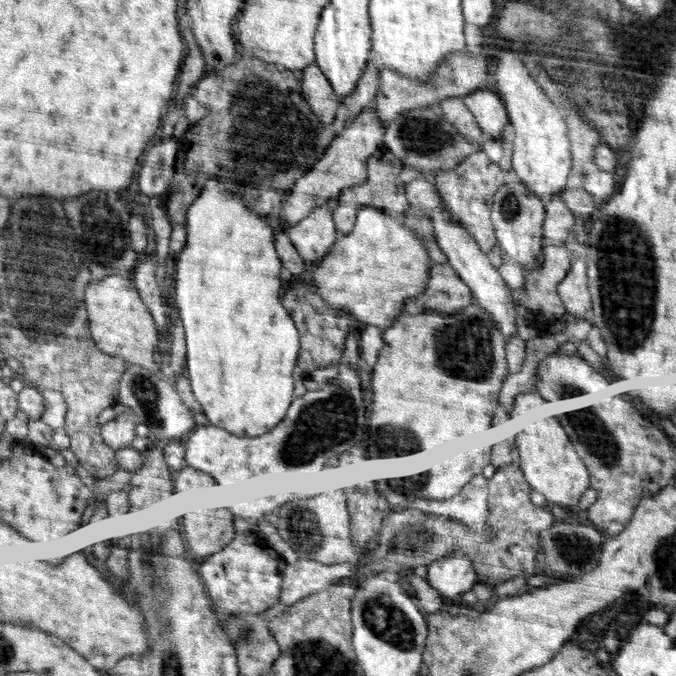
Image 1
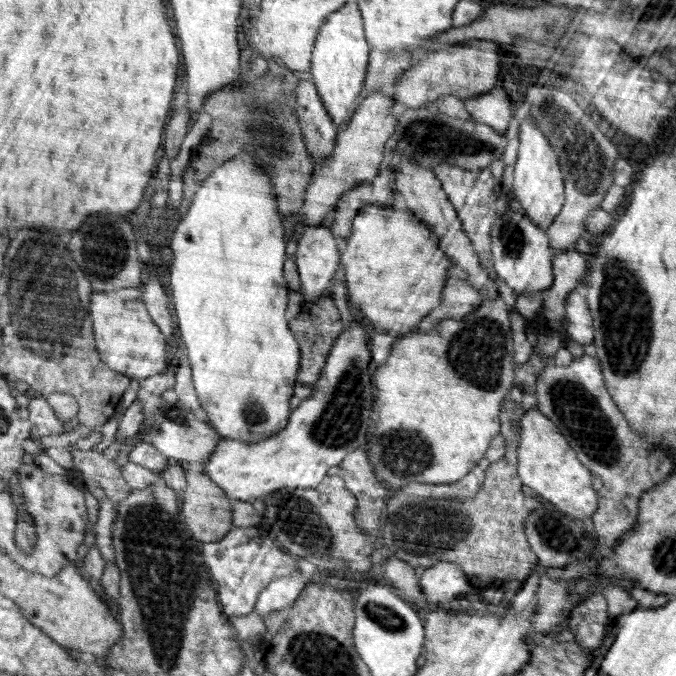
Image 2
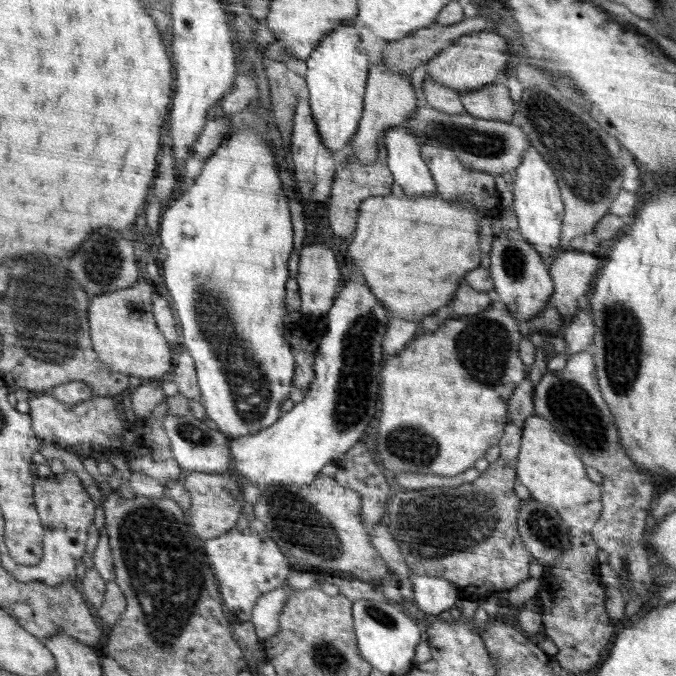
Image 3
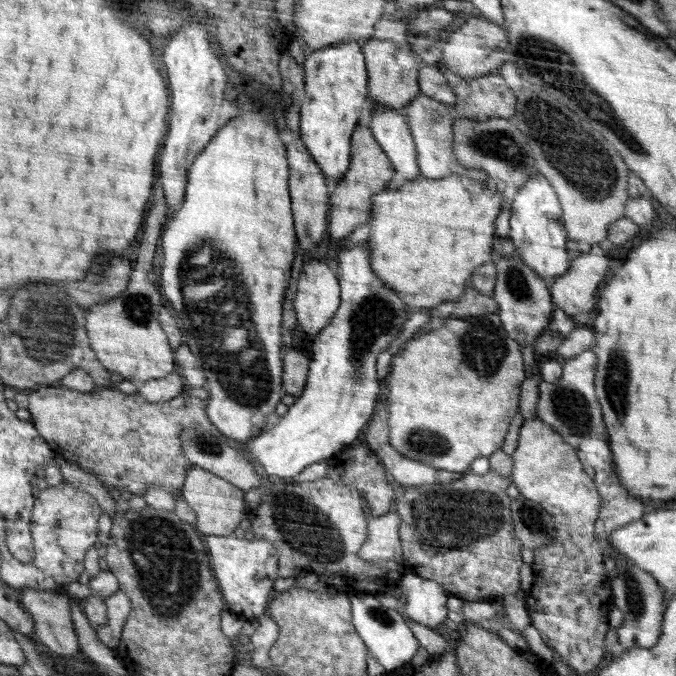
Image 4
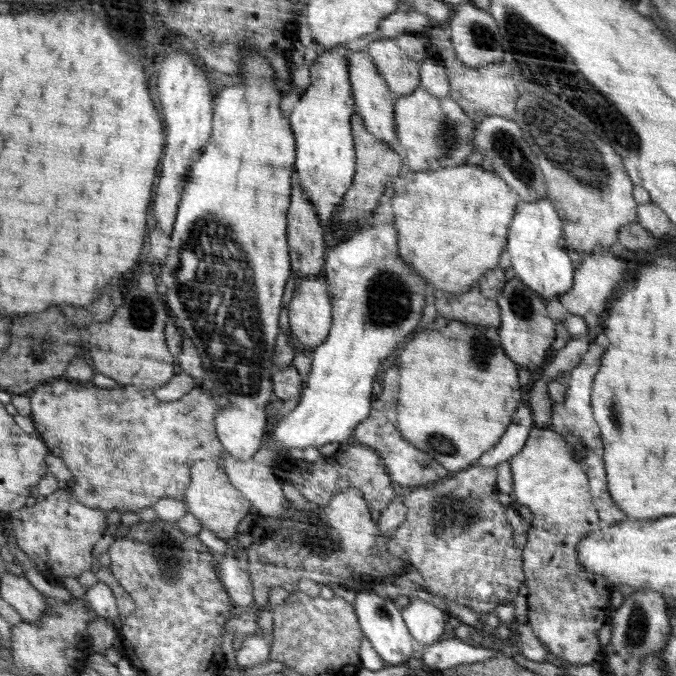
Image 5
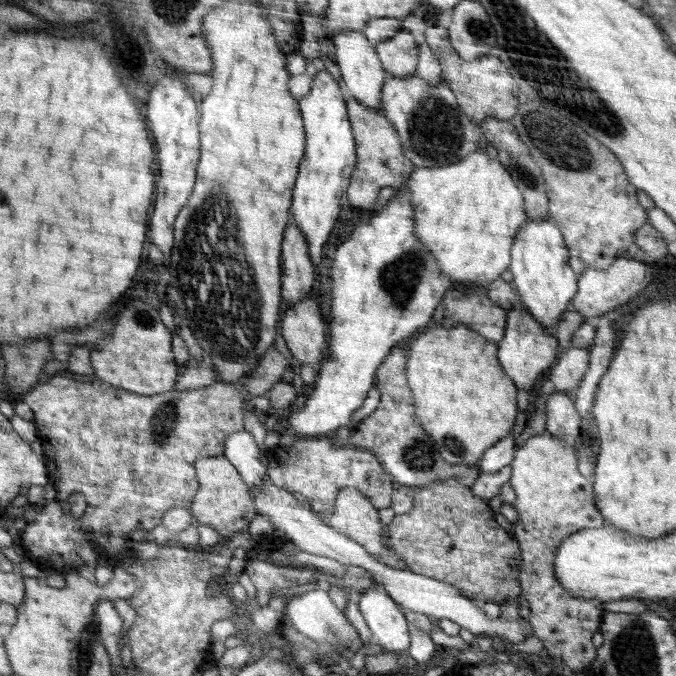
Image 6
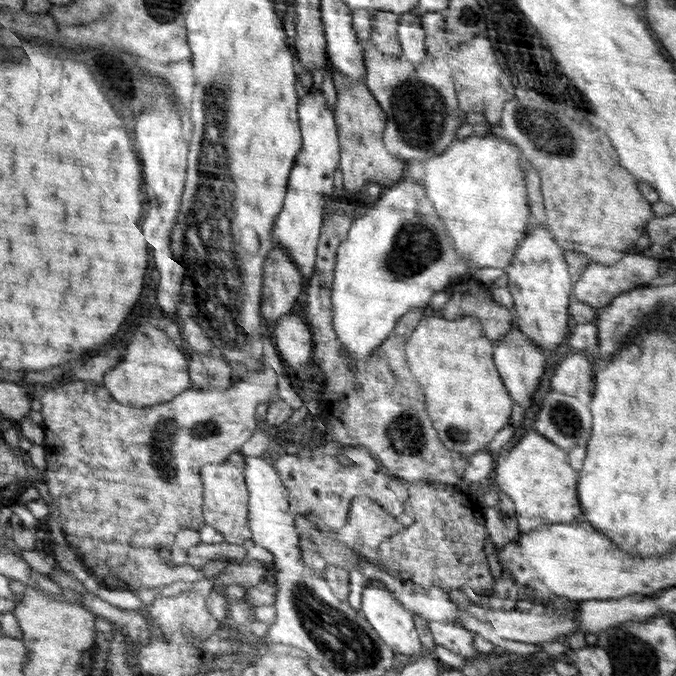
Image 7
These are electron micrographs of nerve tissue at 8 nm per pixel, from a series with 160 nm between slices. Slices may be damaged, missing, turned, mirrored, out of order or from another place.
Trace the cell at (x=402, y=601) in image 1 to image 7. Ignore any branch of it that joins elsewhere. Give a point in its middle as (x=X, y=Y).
(x=394, y=623)

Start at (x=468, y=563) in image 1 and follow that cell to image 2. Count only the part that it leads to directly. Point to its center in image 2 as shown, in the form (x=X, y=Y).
(x=444, y=582)

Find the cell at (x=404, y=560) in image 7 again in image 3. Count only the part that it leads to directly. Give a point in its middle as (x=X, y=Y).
(x=477, y=522)

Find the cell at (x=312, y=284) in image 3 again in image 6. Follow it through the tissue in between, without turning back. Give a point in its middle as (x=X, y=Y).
(x=304, y=329)

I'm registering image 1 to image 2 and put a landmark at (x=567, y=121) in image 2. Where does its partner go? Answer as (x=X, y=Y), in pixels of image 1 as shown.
(x=565, y=113)

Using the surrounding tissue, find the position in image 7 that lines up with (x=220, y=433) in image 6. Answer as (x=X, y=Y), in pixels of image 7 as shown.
(x=226, y=440)

